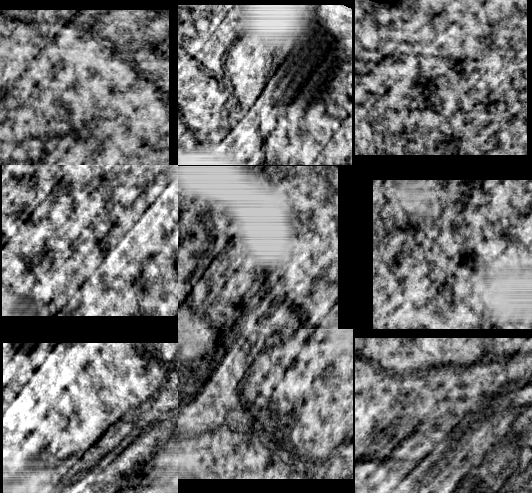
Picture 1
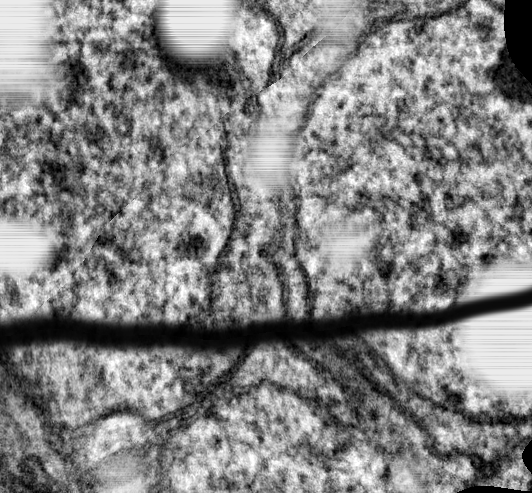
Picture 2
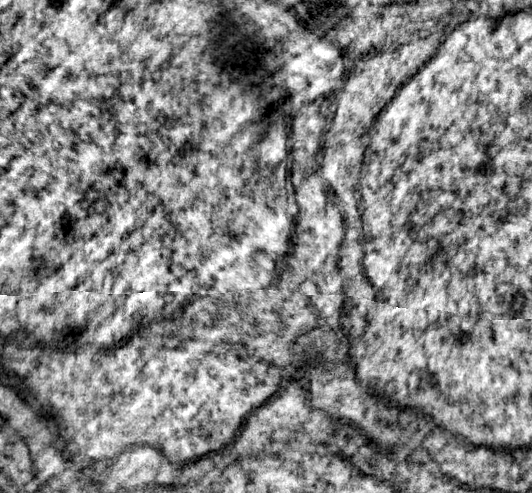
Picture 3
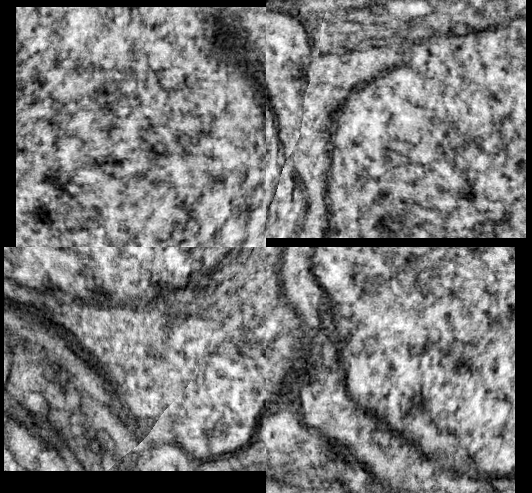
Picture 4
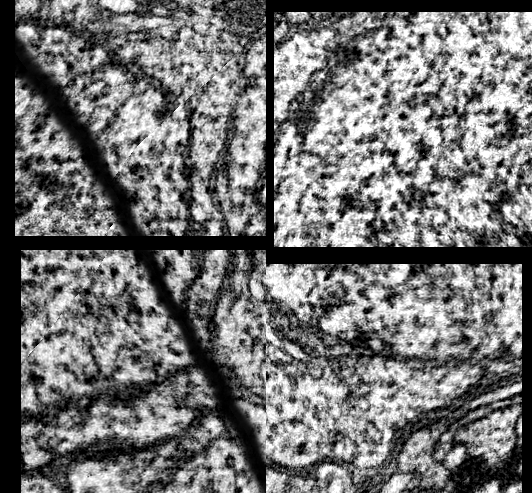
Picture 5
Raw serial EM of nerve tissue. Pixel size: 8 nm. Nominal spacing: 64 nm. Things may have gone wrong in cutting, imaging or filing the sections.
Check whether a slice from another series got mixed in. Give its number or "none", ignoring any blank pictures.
none

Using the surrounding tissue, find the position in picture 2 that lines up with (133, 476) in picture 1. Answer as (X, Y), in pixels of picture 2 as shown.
(365, 415)

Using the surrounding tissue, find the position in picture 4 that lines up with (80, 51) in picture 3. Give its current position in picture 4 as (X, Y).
(90, 43)

